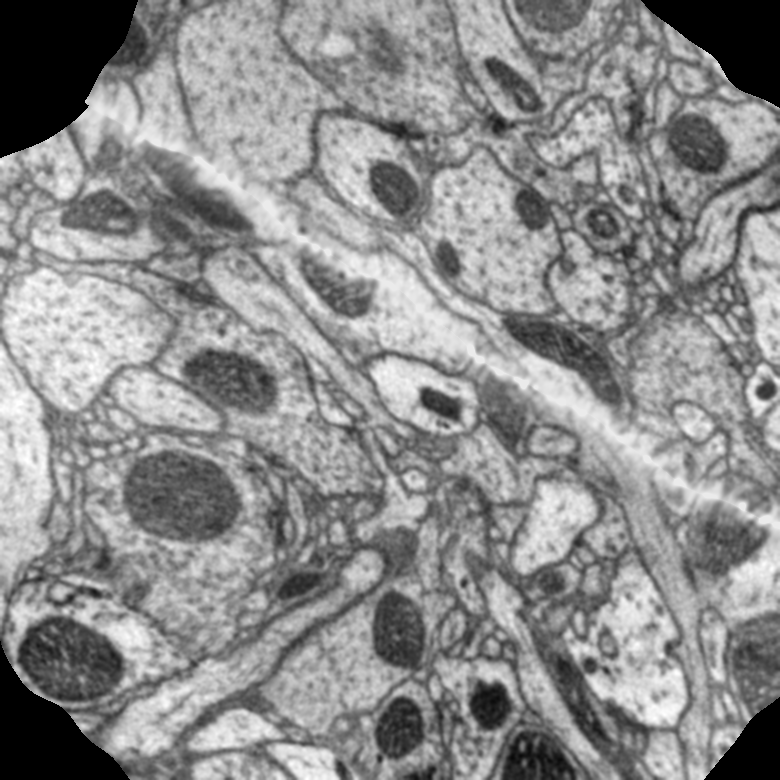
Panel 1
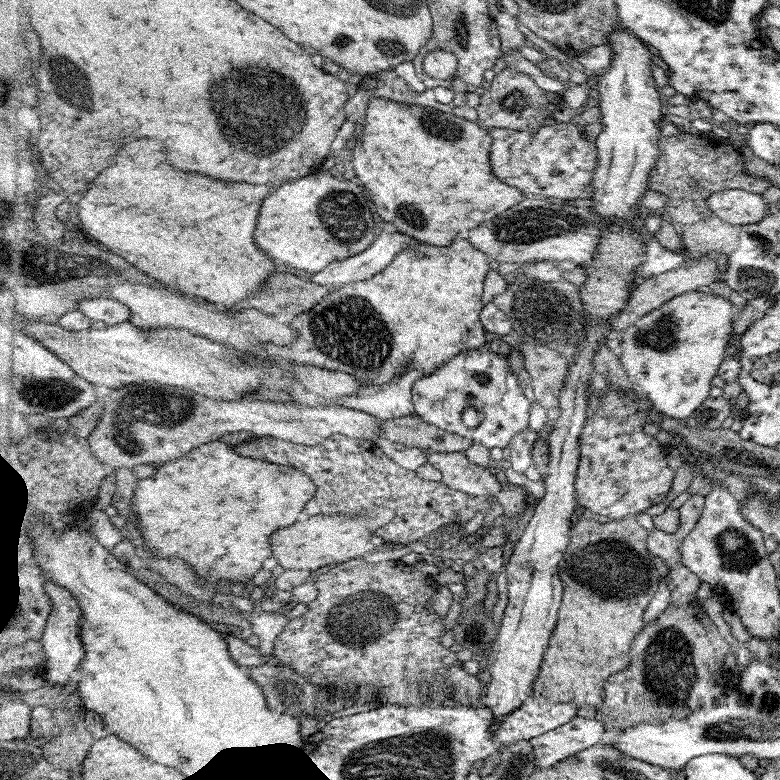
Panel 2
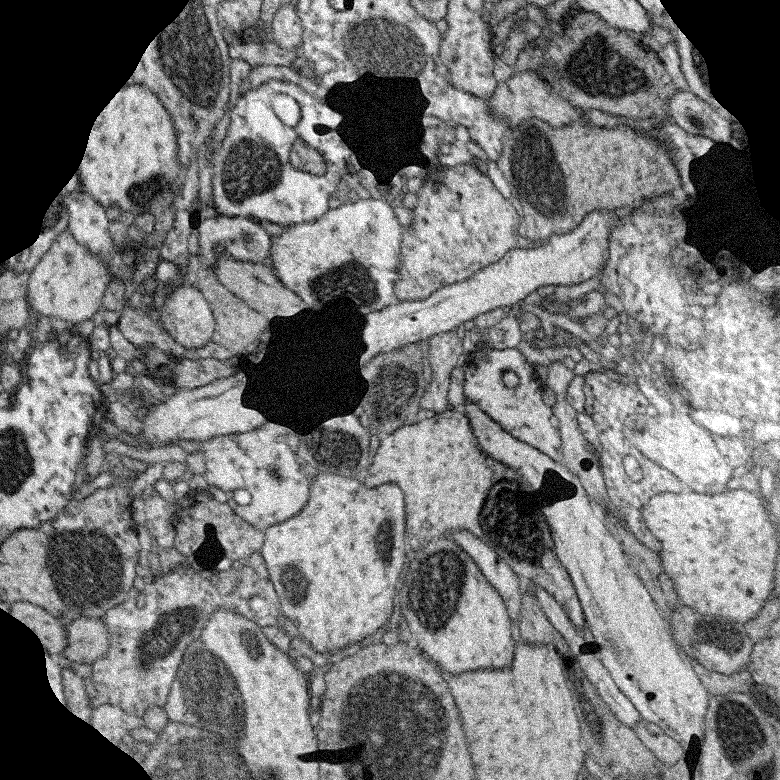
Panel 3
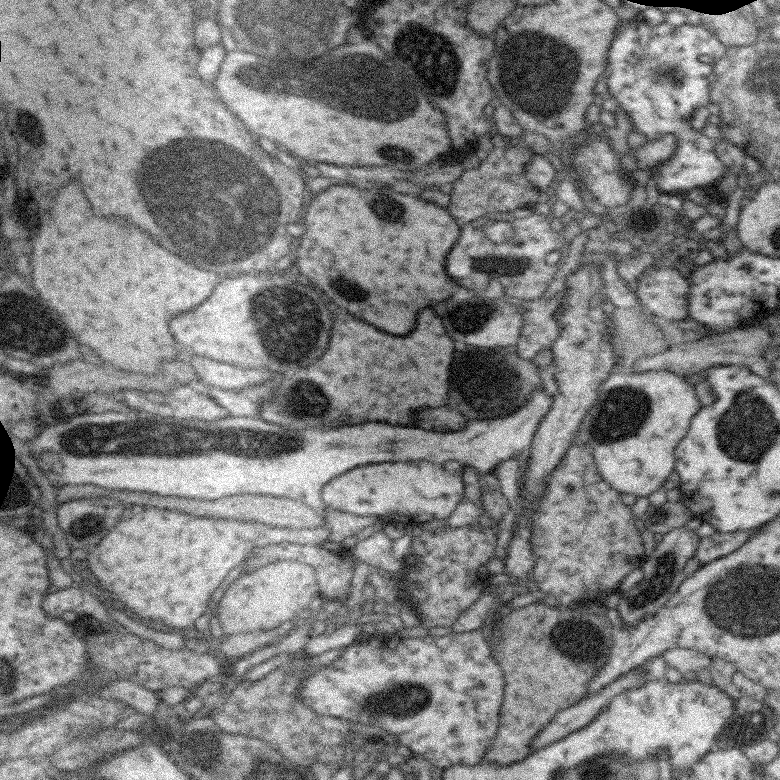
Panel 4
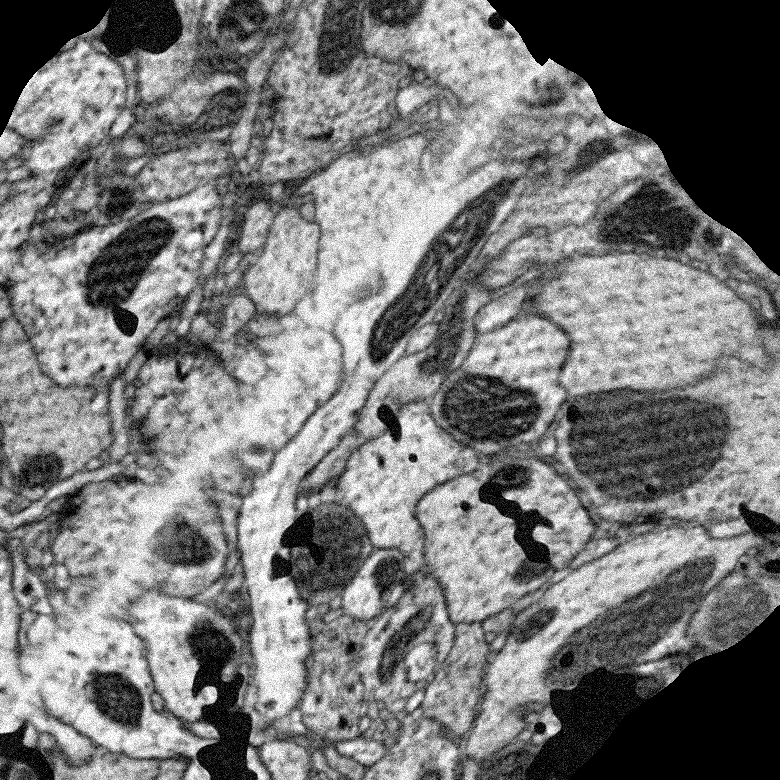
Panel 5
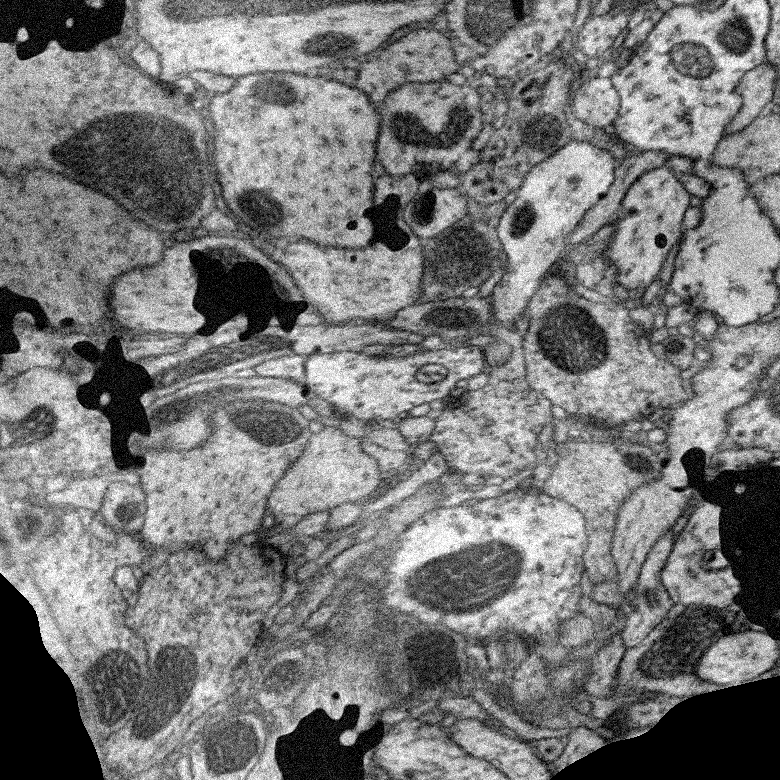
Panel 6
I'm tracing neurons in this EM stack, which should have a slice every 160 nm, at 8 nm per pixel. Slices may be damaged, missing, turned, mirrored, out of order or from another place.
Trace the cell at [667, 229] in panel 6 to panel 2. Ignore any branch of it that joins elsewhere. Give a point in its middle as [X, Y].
[678, 351]

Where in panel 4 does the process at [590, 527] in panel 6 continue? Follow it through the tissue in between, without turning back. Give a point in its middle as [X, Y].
[550, 654]

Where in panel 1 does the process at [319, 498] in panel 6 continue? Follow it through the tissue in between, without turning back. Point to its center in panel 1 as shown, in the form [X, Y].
[144, 394]

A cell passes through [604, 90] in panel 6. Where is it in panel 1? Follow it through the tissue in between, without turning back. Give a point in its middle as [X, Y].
[696, 424]

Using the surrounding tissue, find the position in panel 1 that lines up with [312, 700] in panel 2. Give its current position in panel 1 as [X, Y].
[70, 538]

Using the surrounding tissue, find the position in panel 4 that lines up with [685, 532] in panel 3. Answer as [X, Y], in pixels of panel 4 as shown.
[197, 560]

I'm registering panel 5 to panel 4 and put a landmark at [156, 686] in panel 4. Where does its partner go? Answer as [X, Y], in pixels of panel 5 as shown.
[288, 117]

